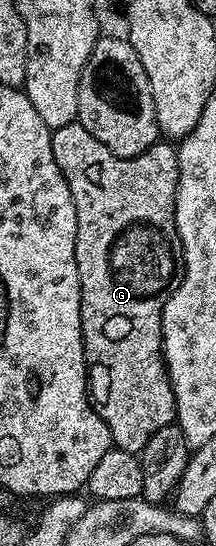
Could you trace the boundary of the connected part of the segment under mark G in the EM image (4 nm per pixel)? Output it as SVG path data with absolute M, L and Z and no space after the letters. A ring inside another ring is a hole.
M79 122L61 125L51 132L53 161L69 185L77 213L75 260L81 285L83 353L89 368L89 398L105 421L111 442L118 450L139 455L157 429L176 422L173 385L163 360L161 321L167 298L183 280L183 246L175 224L175 198L179 184L179 152L160 141L132 159L114 155Z

